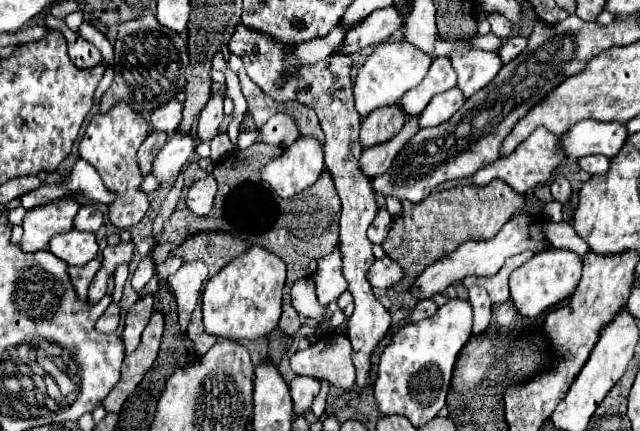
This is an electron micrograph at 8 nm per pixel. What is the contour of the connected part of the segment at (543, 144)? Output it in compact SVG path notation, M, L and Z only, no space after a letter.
M539 127L529 139L525 139L509 157L503 157L503 159L497 159L493 163L489 163L489 167L477 171L477 175L471 177L471 183L473 185L487 185L491 179L501 179L505 181L513 191L517 193L527 193L529 189L541 185L541 183L547 183L551 173L565 163L565 151L561 147L561 141L557 135L545 131L543 127Z

